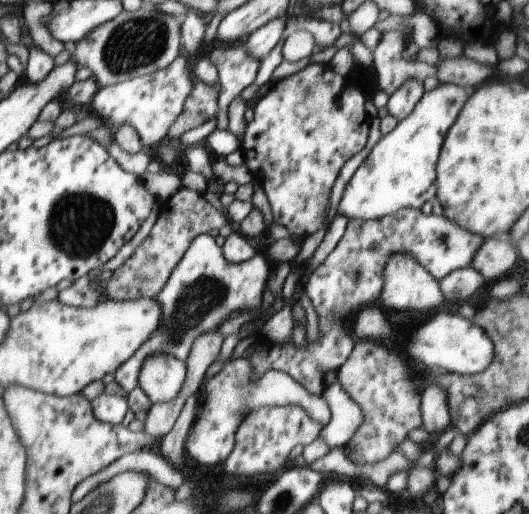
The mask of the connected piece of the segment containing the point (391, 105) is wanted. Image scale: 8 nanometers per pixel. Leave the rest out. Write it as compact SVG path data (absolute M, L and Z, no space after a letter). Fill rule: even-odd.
M408 78L406 82L402 82L402 86L398 86L388 96L387 114L394 116L397 121L404 120L416 106L416 102L422 98L422 94L422 82L417 81L416 78Z

